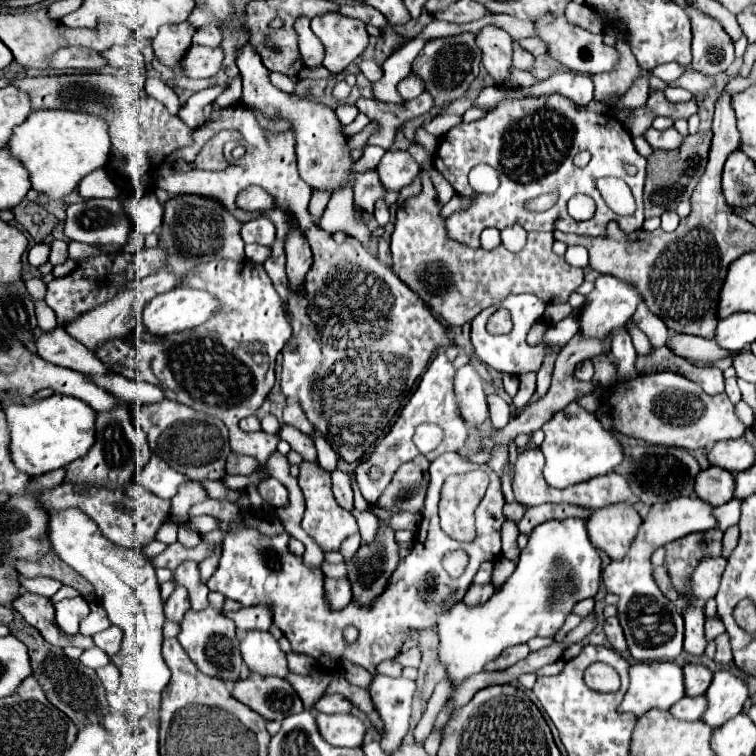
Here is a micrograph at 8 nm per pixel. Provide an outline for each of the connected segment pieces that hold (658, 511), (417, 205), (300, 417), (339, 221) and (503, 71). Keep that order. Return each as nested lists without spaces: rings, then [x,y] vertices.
[[[676,498],[668,502],[658,502],[650,508],[648,516],[644,518],[640,532],[636,540],[630,546],[630,552],[624,560],[616,562],[612,560],[610,566],[602,572],[602,580],[608,592],[616,594],[618,600],[618,620],[624,630],[628,650],[632,658],[640,662],[652,662],[652,660],[674,660],[682,652],[682,640],[684,640],[684,620],[680,614],[680,608],[674,606],[674,602],[668,602],[660,588],[654,582],[654,568],[650,562],[650,556],[656,548],[660,548],[666,542],[678,540],[692,532],[704,532],[718,526],[718,520],[712,514],[714,506],[710,506],[706,500],[700,498]]]
[[[420,172],[420,176],[422,176],[422,192],[414,196],[412,200],[406,200],[404,206],[396,212],[396,222],[394,222],[392,242],[390,242],[390,250],[394,258],[392,270],[408,288],[412,288],[426,302],[426,306],[430,306],[434,314],[438,314],[450,326],[464,326],[466,322],[472,322],[480,310],[502,302],[508,294],[530,292],[548,304],[562,304],[562,302],[568,302],[568,296],[584,282],[582,268],[570,266],[564,256],[554,254],[552,232],[530,232],[528,242],[520,252],[510,252],[502,244],[494,250],[484,250],[482,246],[468,248],[466,244],[452,240],[446,232],[446,220],[440,216],[442,204],[438,202],[436,188],[430,182],[426,172]]]
[[[288,400],[286,408],[284,408],[284,424],[290,424],[294,428],[298,428],[300,432],[304,432],[308,438],[314,440],[314,426],[308,422],[308,418],[304,416],[300,404],[296,400]]]
[[[344,182],[330,198],[322,218],[320,218],[320,226],[326,232],[338,232],[344,230],[346,234],[352,234],[354,238],[358,238],[366,248],[368,248],[368,228],[362,222],[354,220],[354,198],[352,198],[352,184]]]
[[[484,26],[476,34],[476,44],[482,50],[482,64],[488,74],[494,82],[504,82],[512,64],[512,38],[498,26]]]

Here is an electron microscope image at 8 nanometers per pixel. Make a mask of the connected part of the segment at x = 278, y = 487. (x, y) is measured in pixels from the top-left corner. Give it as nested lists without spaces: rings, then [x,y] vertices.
[[[274,478],[262,480],[262,482],[258,484],[258,490],[260,490],[264,502],[266,502],[268,506],[272,506],[272,508],[280,508],[280,506],[284,506],[286,500],[288,500],[286,488],[284,488],[278,480],[274,480]]]

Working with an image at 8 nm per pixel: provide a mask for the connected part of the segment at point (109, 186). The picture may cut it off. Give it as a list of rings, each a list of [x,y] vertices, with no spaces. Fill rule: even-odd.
[[[104,168],[84,176],[84,180],[78,184],[78,192],[82,198],[118,198],[120,194]]]

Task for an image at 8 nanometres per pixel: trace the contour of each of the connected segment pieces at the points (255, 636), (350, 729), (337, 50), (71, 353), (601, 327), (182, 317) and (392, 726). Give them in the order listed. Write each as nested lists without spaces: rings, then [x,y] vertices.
[[[262,630],[246,632],[246,636],[240,642],[240,652],[246,666],[252,672],[286,678],[288,674],[286,654],[270,632],[262,632]]]
[[[318,714],[318,730],[326,742],[340,748],[362,746],[366,726],[356,714]]]
[[[342,14],[314,18],[314,34],[324,44],[324,66],[334,74],[340,74],[368,46],[366,24]]]
[[[56,328],[52,332],[46,332],[44,336],[40,336],[36,340],[38,346],[38,354],[56,366],[64,366],[82,374],[90,374],[90,376],[106,376],[112,374],[112,368],[108,368],[108,364],[104,364],[100,358],[96,358],[96,354],[88,348],[84,348],[84,344],[80,344],[78,340],[74,340],[72,336],[68,336],[68,332],[64,328]]]
[[[610,274],[598,276],[598,280],[594,282],[594,290],[588,294],[586,306],[580,312],[580,332],[582,332],[582,336],[604,338],[614,328],[624,326],[632,318],[632,314],[636,312],[640,302],[644,302],[644,298],[636,290],[636,286],[630,284],[628,280],[620,280],[620,278],[610,276]]]
[[[174,288],[170,292],[152,298],[146,304],[142,316],[142,330],[148,330],[152,334],[174,334],[182,330],[192,330],[210,320],[212,316],[216,316],[218,312],[220,312],[220,302],[210,292],[198,288]]]
[[[374,676],[368,688],[372,704],[384,722],[384,734],[380,744],[386,754],[398,748],[402,738],[408,732],[410,704],[412,704],[414,690],[416,690],[416,684],[402,676],[400,678]]]

